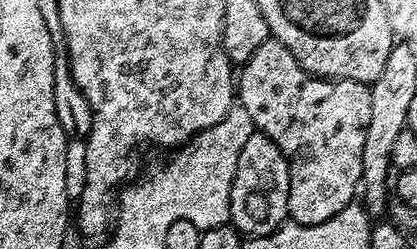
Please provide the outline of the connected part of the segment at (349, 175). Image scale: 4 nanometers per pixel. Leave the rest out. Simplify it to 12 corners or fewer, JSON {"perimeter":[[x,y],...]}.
{"perimeter":[[279,40],[236,100],[290,161],[289,219],[355,203],[367,85],[311,76]]}

